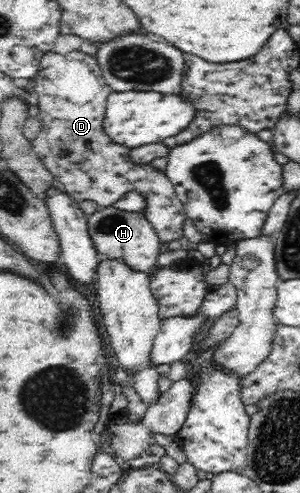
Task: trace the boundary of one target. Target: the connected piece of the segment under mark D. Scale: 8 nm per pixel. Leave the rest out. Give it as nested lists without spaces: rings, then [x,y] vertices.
[[[53,51],[47,52],[41,58],[39,71],[32,80],[35,81],[35,91],[39,95],[38,117],[42,123],[40,134],[32,141],[32,146],[41,163],[53,174],[53,179],[56,179],[59,187],[68,192],[73,199],[95,201],[99,208],[111,206],[130,191],[137,192],[145,198],[145,209],[142,213],[155,228],[161,245],[180,241],[184,237],[183,226],[188,217],[172,181],[164,171],[151,166],[150,163],[134,163],[130,156],[132,148],[115,143],[105,133],[103,127],[105,103],[113,91],[102,76],[96,56],[80,51],[72,51],[65,55]]]

